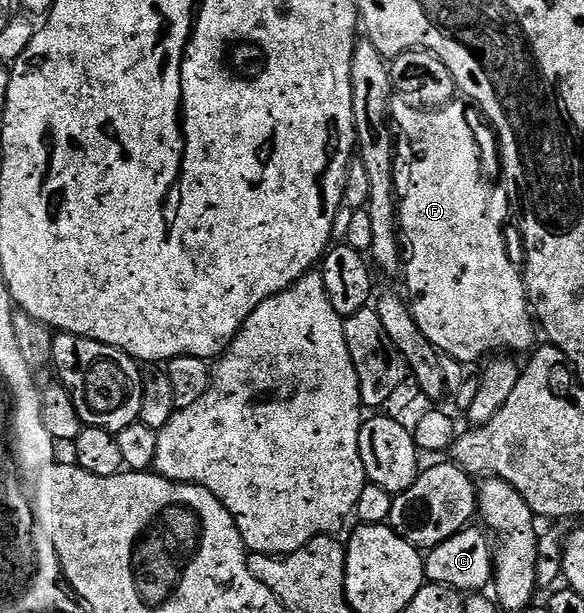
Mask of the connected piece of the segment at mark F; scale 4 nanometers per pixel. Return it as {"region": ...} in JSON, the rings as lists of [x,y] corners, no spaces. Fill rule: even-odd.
{"region":[[[399,98],[392,103],[391,118],[401,140],[403,135],[403,140],[407,143],[407,160],[411,163],[404,176],[403,173],[396,175],[395,191],[399,195],[397,223],[405,241],[406,255],[407,252],[411,255],[405,260],[405,296],[409,301],[412,318],[436,351],[451,356],[464,366],[470,366],[479,359],[482,361],[491,354],[486,352],[491,352],[494,348],[499,354],[526,353],[536,343],[536,329],[533,327],[533,313],[529,307],[520,265],[511,261],[511,256],[507,253],[507,240],[503,237],[503,223],[507,220],[507,212],[509,213],[506,191],[499,186],[494,188],[483,177],[479,144],[467,121],[468,105],[459,103],[452,102],[444,108],[428,110]]]}

